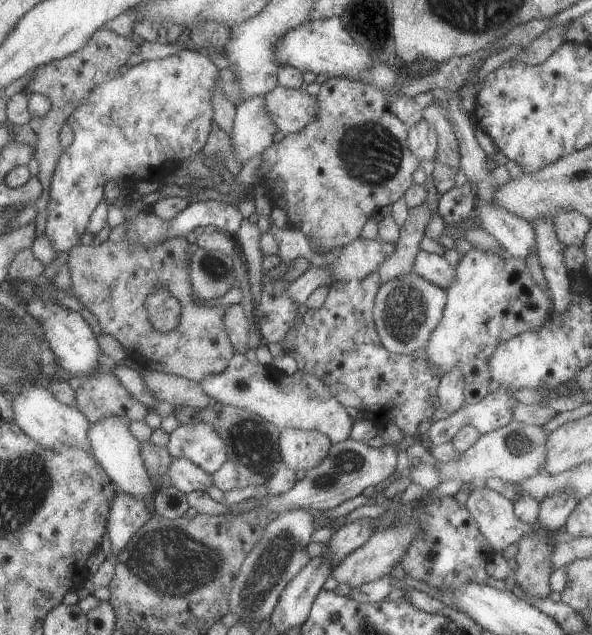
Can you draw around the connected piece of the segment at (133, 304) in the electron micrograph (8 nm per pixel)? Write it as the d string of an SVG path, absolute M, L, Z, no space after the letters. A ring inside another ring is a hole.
M122 222L97 247L74 245L68 251L63 271L69 271L69 285L74 296L97 318L100 331L112 335L121 344L127 359L142 368L200 383L203 376L227 368L235 351L224 328L226 306L197 305L193 301L187 247L189 244L183 236L166 239L152 248L125 247ZM156 286L165 288L180 303L179 323L167 333L153 329L144 306L144 299Z

